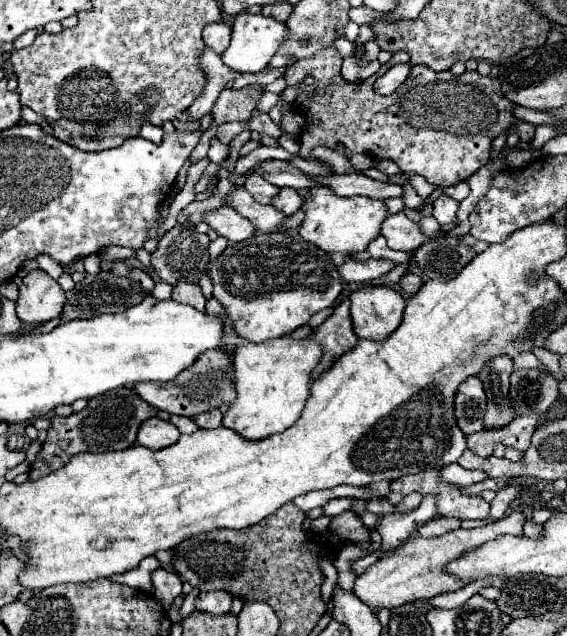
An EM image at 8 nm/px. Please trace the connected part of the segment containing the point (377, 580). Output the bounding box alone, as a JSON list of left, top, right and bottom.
[354,513,524,609]

